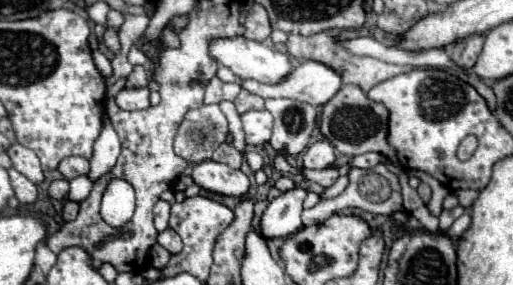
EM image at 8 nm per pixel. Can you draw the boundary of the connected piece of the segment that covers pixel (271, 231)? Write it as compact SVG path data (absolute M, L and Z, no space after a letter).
M294 188L270 200L268 208L260 220L260 236L266 240L286 238L302 228L302 202L306 198L306 190Z

